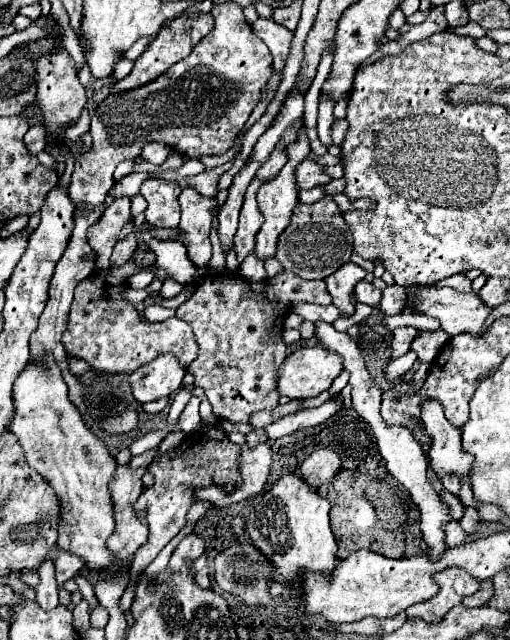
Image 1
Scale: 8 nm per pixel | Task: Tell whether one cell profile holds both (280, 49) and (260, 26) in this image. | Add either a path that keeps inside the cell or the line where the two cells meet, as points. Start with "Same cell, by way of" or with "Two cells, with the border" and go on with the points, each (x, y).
Same cell, by way of (269, 34)

